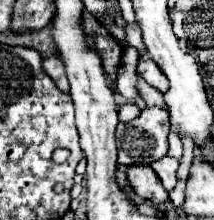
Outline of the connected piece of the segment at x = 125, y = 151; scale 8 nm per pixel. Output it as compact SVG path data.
M146 108L136 120L118 124L118 164L150 166L168 154L168 112L162 108Z

